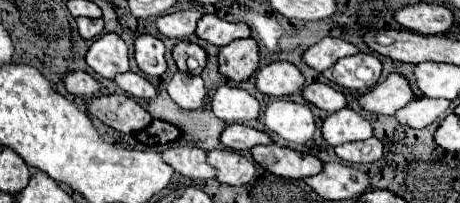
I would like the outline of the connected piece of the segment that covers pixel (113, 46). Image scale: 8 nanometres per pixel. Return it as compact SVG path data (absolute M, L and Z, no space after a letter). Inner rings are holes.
M117 33L101 35L85 55L87 65L103 79L113 79L117 73L129 71L127 45Z

